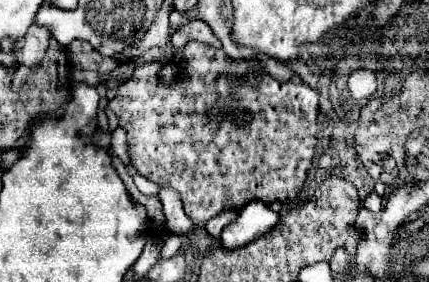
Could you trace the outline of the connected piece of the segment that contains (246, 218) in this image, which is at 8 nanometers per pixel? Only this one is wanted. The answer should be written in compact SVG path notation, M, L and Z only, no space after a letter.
M251 200L237 214L237 220L229 224L221 234L225 248L245 246L247 242L253 242L255 238L267 234L267 230L279 222L279 216L259 200Z

